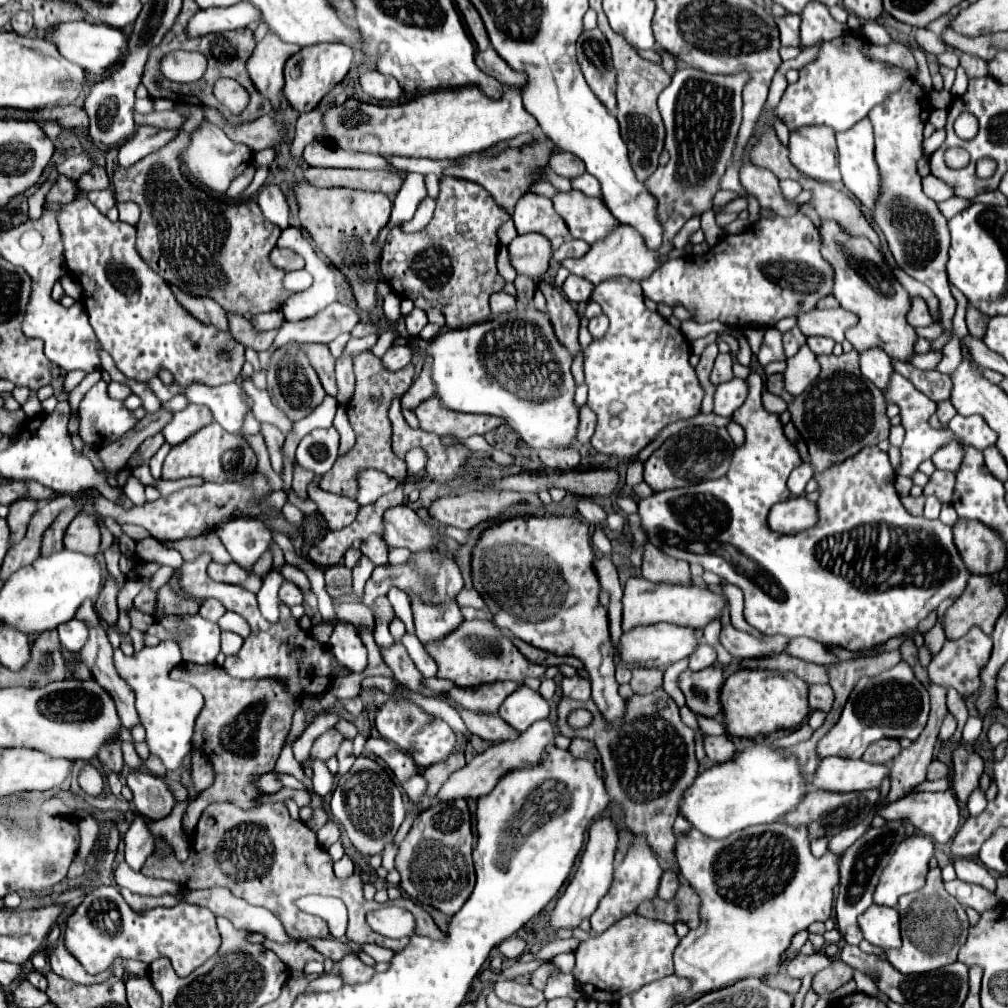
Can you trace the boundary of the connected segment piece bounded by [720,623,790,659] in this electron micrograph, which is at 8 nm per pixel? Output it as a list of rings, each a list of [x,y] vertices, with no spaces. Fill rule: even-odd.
[[[732,623],[722,625],[722,631],[720,631],[720,645],[736,659],[754,659],[754,657],[784,653],[788,641],[790,639],[782,635],[754,639],[752,635],[734,629]]]

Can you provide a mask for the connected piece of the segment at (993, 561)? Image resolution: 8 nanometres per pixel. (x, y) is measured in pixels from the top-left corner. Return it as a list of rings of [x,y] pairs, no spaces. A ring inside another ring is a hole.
[[[958,519],[954,529],[954,545],[970,573],[992,575],[1004,567],[1006,545],[998,533],[980,521]]]

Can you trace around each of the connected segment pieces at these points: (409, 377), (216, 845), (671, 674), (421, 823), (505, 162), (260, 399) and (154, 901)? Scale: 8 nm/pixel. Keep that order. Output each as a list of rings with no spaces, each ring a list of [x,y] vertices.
[[[364,351],[354,357],[354,375],[356,375],[356,391],[352,401],[348,403],[348,417],[356,431],[356,445],[348,455],[344,455],[344,459],[338,459],[338,463],[320,481],[320,487],[324,491],[344,495],[350,499],[356,499],[358,495],[356,475],[364,469],[384,471],[386,475],[392,475],[402,483],[407,477],[404,459],[394,459],[397,457],[391,447],[392,425],[388,419],[388,407],[396,397],[402,397],[410,389],[414,381],[414,365],[410,363],[406,365],[406,369],[388,371],[372,351]]]
[[[212,803],[202,813],[196,833],[190,837],[190,857],[184,863],[174,863],[174,853],[168,853],[166,857],[152,853],[146,859],[142,873],[146,877],[170,879],[190,889],[206,889],[216,885],[228,887],[236,897],[242,897],[250,905],[266,907],[268,911],[272,911],[282,921],[286,933],[292,939],[328,935],[328,927],[320,917],[308,915],[294,905],[298,897],[308,893],[338,897],[348,907],[348,941],[354,941],[358,945],[376,943],[392,951],[404,949],[408,943],[406,937],[388,939],[372,931],[366,923],[366,913],[382,905],[364,899],[362,877],[358,873],[352,873],[350,877],[340,879],[334,875],[332,863],[334,861],[330,853],[318,843],[316,833],[302,821],[294,821],[284,803],[264,803],[262,807],[256,807],[248,813],[230,803]]]
[[[682,659],[676,665],[670,665],[664,673],[664,691],[674,699],[679,707],[685,705],[685,697],[682,691],[678,689],[676,679],[678,679],[678,673],[682,673],[682,669],[686,669],[686,667],[688,667],[688,659]]]
[[[464,799],[420,813],[414,819],[406,839],[400,843],[400,851],[396,855],[396,869],[402,877],[400,889],[414,901],[432,905],[446,915],[454,915],[470,897],[476,881],[472,843],[474,837],[470,829],[470,811]]]
[[[546,139],[542,143],[536,141],[532,145],[526,145],[520,151],[518,149],[508,149],[508,151],[500,153],[494,159],[484,157],[484,153],[480,153],[480,155],[468,155],[468,157],[464,157],[464,165],[462,167],[452,167],[446,173],[452,175],[452,177],[470,179],[474,183],[484,185],[484,189],[490,191],[490,195],[494,199],[498,199],[498,205],[502,205],[512,215],[512,209],[514,209],[516,201],[528,191],[530,183],[540,177],[538,169],[542,169],[548,163],[548,157],[550,157],[552,149],[554,149],[554,143],[550,139]]]
[[[252,377],[242,379],[242,387],[244,391],[252,397],[254,405],[252,405],[252,415],[260,421],[260,423],[270,423],[274,427],[278,427],[284,435],[288,435],[292,431],[292,421],[270,401],[270,395],[266,389],[258,389],[252,381]]]
[[[122,889],[122,897],[126,899],[126,903],[134,909],[134,911],[146,911],[146,909],[152,909],[152,907],[158,907],[158,905],[166,905],[170,903],[176,905],[178,899],[176,897],[170,897],[170,895],[162,895],[162,897],[146,897],[146,895],[138,895],[138,893],[132,893],[128,889]]]

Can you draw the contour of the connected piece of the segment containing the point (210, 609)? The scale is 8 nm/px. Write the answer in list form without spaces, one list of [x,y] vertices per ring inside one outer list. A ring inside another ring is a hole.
[[[206,599],[206,601],[202,601],[198,613],[208,621],[218,621],[226,613],[226,607],[218,599]]]

